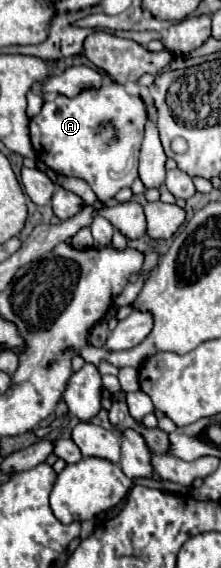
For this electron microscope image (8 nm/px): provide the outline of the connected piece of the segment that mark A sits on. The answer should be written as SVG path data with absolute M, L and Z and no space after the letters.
M102 83L100 89L86 89L76 97L58 95L52 101L46 101L42 111L30 119L30 139L32 147L42 163L48 169L66 175L84 179L100 201L112 199L122 187L130 187L138 177L138 151L144 137L146 107L142 99L132 97L120 83Z

